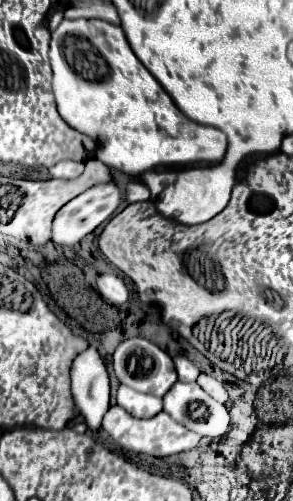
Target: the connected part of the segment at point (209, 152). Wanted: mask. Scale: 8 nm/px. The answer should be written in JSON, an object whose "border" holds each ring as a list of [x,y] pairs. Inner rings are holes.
{"border":[[[63,19],[51,35],[49,57],[53,67],[53,91],[59,115],[73,129],[97,139],[95,157],[105,165],[119,169],[131,177],[139,177],[143,171],[155,169],[159,165],[219,163],[223,159],[227,147],[225,135],[215,127],[199,125],[187,119],[177,109],[173,99],[169,99],[155,77],[139,63],[119,25],[111,25],[101,19]]]}

